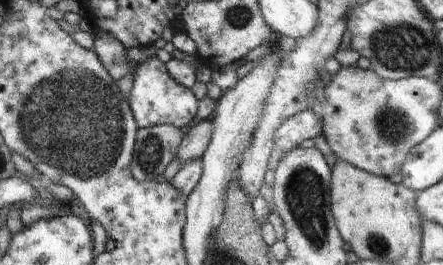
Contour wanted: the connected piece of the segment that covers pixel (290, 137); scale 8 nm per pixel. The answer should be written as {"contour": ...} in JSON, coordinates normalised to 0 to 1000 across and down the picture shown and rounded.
{"contour":[[[698,411],[641,445],[619,506],[619,558],[657,566],[677,551],[684,528],[711,521],[727,502],[711,419]]]}

